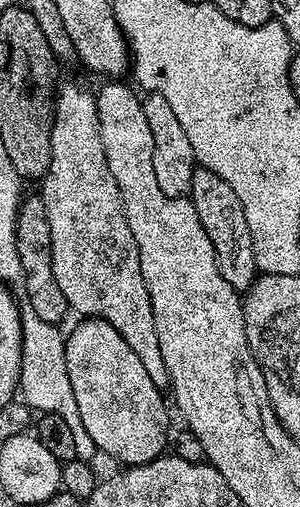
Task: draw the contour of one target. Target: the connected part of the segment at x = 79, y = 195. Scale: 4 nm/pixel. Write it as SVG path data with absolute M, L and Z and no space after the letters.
M59 83L54 101L54 125L52 126L52 162L40 181L40 195L44 202L46 221L52 230L52 262L56 270L56 282L64 290L64 298L71 309L82 318L108 322L136 350L148 378L159 386L169 385L170 375L164 366L164 354L160 354L160 338L156 338L156 322L152 314L152 302L140 270L140 254L136 238L132 238L132 226L124 214L124 202L108 170L108 158L104 154L104 142L100 138L98 101L93 91L78 84Z

